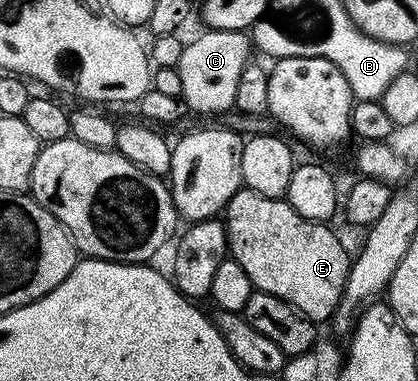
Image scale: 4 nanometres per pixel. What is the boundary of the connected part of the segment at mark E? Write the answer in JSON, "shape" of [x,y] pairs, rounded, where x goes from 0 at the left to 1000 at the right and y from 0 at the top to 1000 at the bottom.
{"shape":[[[584,491],[538,541],[533,577],[555,682],[567,685],[581,711],[591,711],[591,732],[600,732],[608,761],[646,769],[696,795],[751,848],[785,845],[794,835],[825,761],[840,664],[825,656],[823,638],[787,604],[785,588],[725,575],[725,564],[715,564],[715,554],[706,554],[706,543],[696,543],[689,528],[670,517],[620,512]]]}

